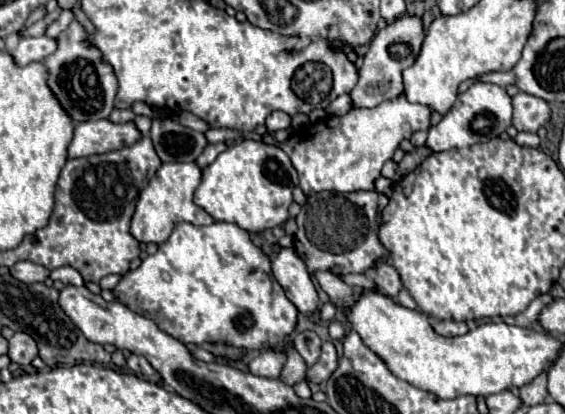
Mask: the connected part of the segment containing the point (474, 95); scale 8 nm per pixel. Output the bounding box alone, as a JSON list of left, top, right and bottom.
[427,82,511,152]

